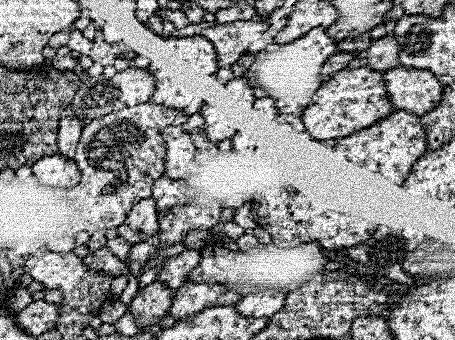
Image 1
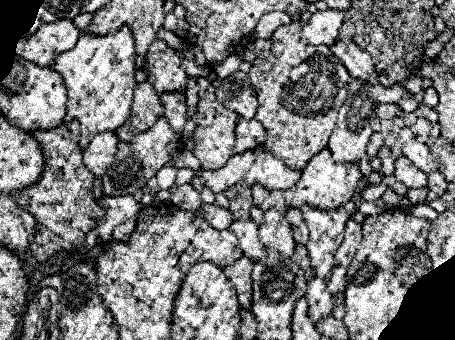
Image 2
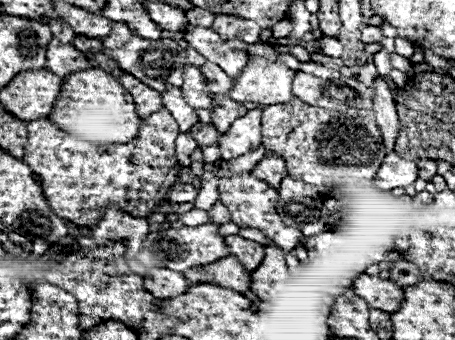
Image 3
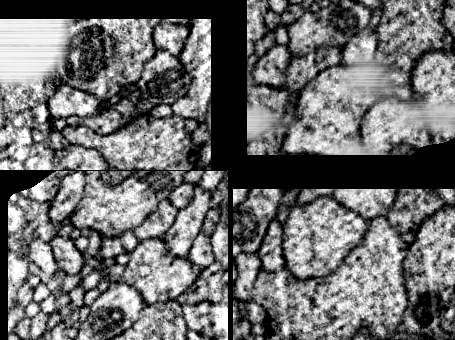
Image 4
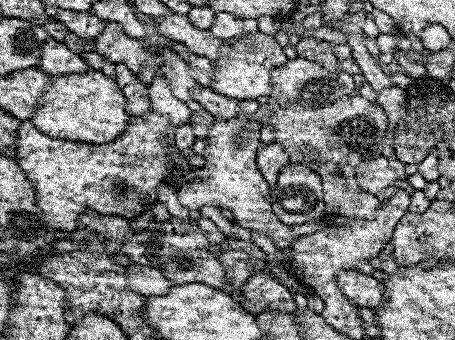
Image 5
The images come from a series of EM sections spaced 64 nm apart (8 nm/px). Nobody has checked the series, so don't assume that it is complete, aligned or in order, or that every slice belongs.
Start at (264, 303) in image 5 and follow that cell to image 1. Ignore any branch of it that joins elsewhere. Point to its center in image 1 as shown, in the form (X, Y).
(149, 307)

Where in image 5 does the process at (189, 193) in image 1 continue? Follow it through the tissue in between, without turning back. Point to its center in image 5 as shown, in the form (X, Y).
(272, 158)

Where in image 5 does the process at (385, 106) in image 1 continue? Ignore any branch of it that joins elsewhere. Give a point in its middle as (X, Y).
(88, 108)

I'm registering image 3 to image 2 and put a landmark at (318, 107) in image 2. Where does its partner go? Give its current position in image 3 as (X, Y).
(331, 130)

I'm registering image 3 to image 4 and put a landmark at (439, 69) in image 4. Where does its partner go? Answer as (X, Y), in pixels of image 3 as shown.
(101, 339)

